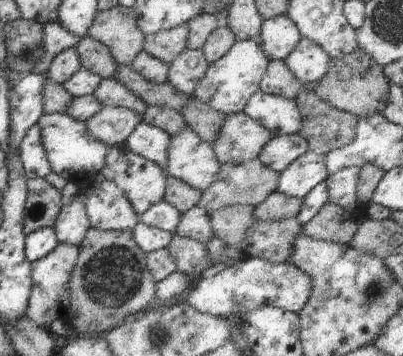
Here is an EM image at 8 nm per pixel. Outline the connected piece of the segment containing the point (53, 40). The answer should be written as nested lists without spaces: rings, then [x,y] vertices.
[[[51,22],[43,26],[43,57],[35,64],[33,74],[45,74],[51,65],[52,59],[63,50],[73,48],[81,39],[69,33],[59,22]]]

